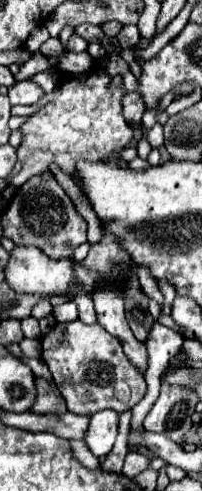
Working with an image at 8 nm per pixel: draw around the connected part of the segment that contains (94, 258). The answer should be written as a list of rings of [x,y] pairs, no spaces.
[[[102,227],[102,239],[94,245],[90,245],[90,251],[88,251],[88,257],[82,261],[84,269],[88,269],[90,273],[100,273],[102,275],[102,281],[94,287],[94,291],[90,293],[92,301],[94,301],[94,307],[96,307],[96,313],[98,313],[98,323],[110,333],[114,335],[122,345],[124,345],[124,353],[126,357],[142,371],[146,371],[146,361],[148,361],[148,353],[146,353],[146,347],[134,337],[134,333],[130,333],[130,327],[128,327],[128,321],[126,321],[126,315],[124,315],[124,303],[126,303],[126,277],[130,275],[130,271],[136,267],[136,263],[132,261],[130,253],[122,247],[122,239],[116,235],[116,233],[110,233],[108,229]]]

